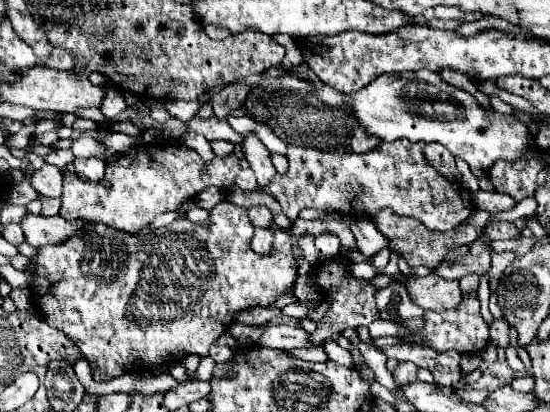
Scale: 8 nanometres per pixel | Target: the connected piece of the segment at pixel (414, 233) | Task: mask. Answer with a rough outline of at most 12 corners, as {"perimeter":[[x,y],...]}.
{"perimeter":[[382,209],[376,227],[408,265],[438,265],[488,225],[476,209],[458,229],[430,233],[412,217]]}

